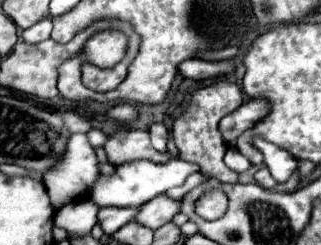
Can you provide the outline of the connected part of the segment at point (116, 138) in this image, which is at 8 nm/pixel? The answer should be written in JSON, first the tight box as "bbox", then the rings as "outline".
{"bbox":[103,127,170,165],"outline":[[[122,127],[116,133],[108,136],[103,146],[108,160],[113,165],[132,160],[149,160],[152,162],[168,162],[170,154],[156,152],[150,144],[148,132]]]}

